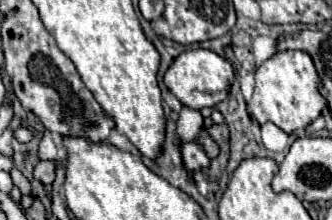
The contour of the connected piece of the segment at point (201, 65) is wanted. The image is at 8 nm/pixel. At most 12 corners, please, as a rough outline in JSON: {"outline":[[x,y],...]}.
{"outline":[[211,50],[181,52],[163,82],[201,110],[229,96],[233,68]]}

